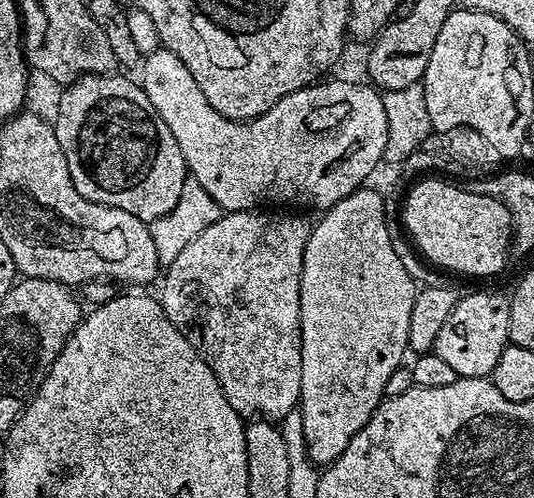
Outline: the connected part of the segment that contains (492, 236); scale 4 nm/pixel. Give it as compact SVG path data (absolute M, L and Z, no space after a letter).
M422 178L409 185L410 193L402 204L404 232L413 247L431 265L447 273L459 272L462 276L496 275L505 266L506 259L512 256L510 211L496 198L485 196L481 190L469 192L446 180L426 179L430 178Z

